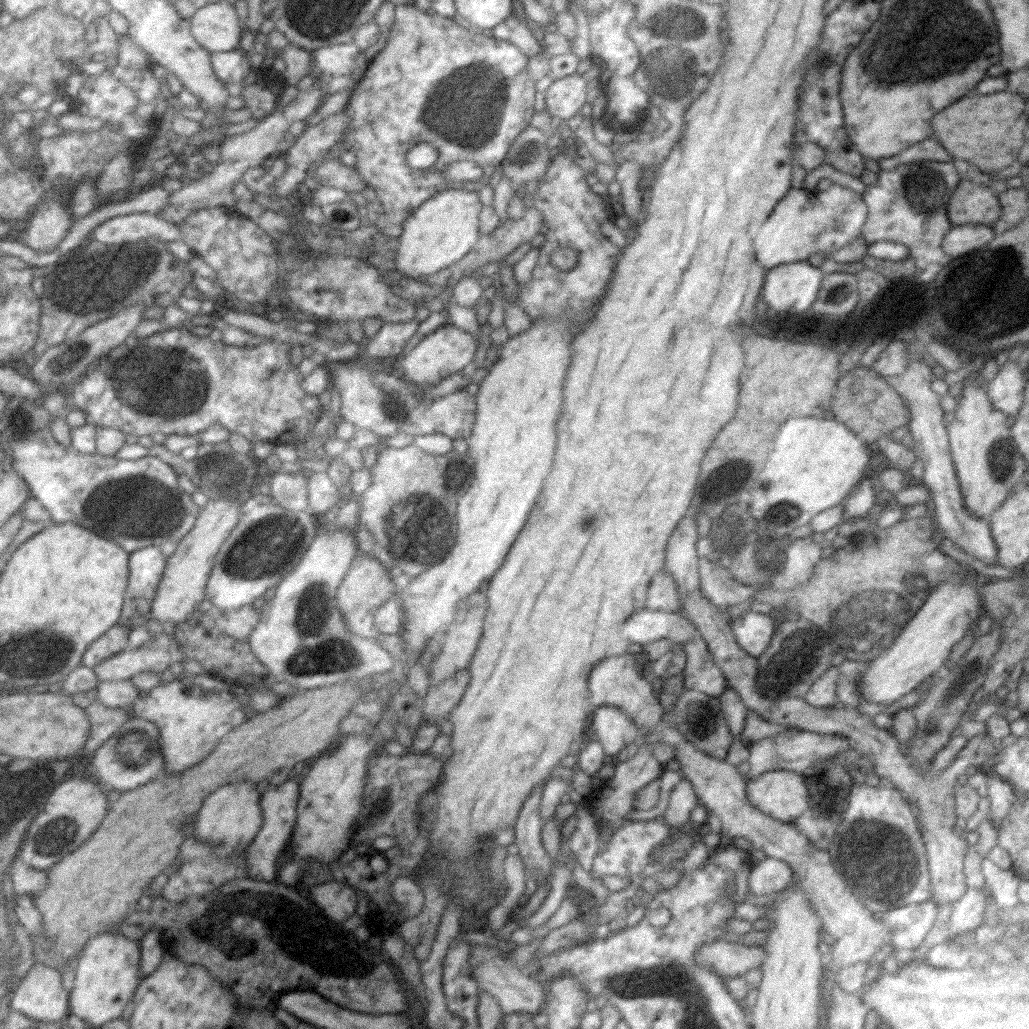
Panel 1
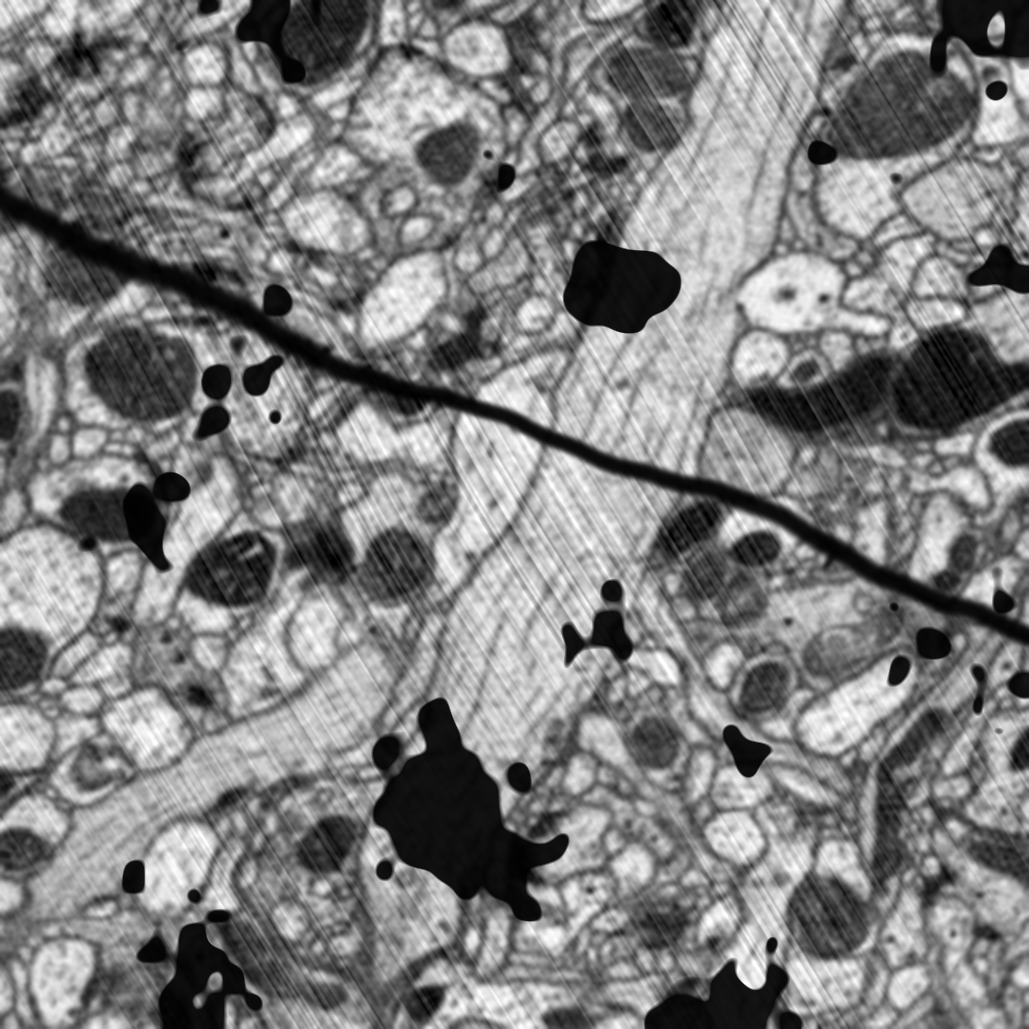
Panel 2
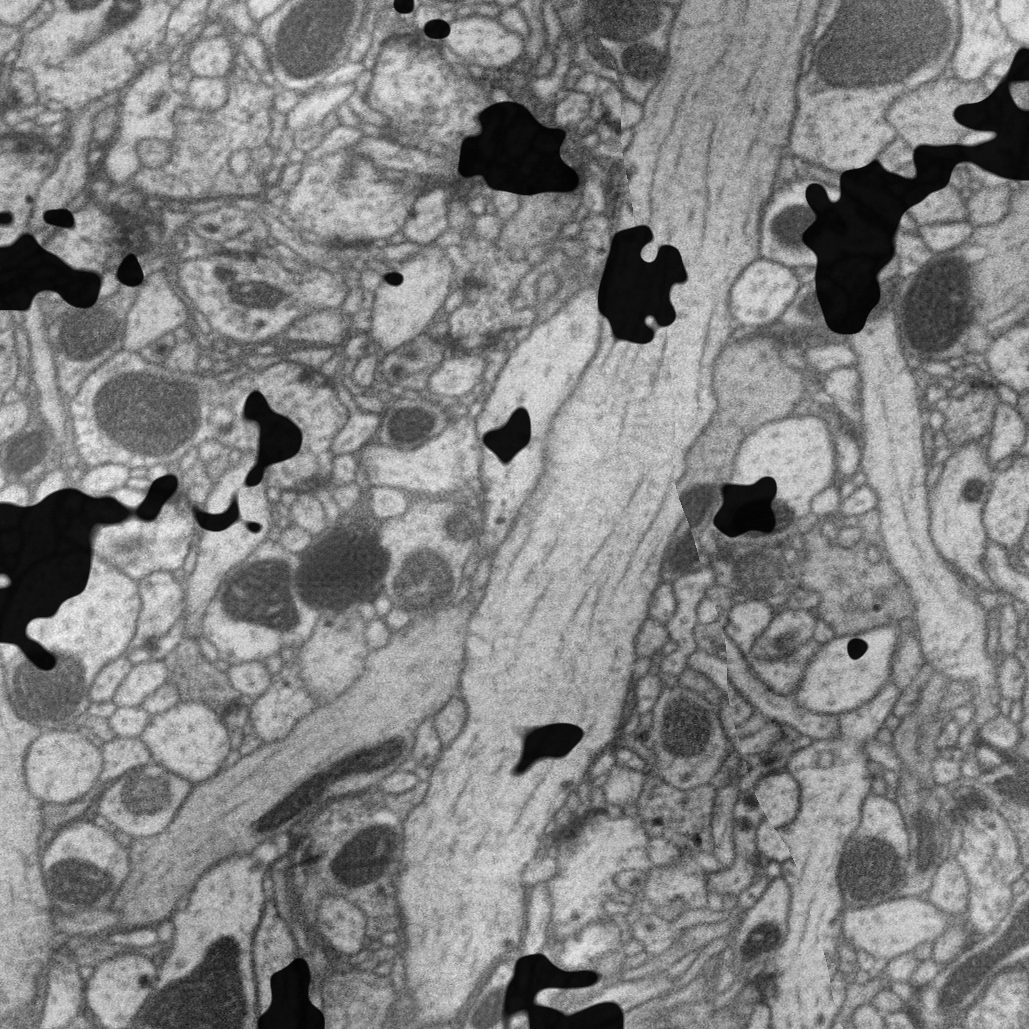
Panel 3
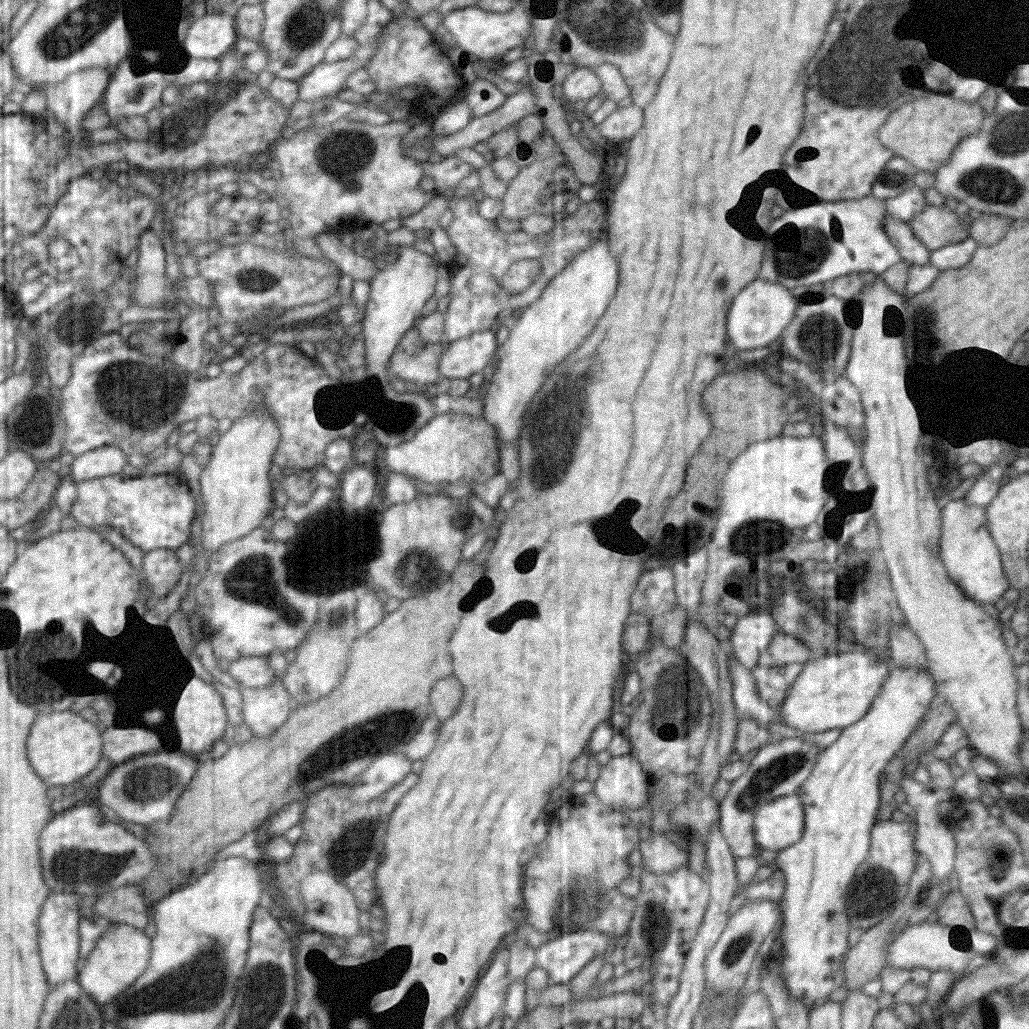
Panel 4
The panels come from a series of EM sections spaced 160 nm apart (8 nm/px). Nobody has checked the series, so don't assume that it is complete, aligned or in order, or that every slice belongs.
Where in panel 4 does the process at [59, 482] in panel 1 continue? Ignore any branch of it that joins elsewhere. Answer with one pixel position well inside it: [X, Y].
[154, 513]

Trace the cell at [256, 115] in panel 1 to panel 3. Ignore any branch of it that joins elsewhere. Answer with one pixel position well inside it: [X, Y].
[199, 169]

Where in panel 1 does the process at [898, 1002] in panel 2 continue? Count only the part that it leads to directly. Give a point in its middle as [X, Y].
[967, 914]

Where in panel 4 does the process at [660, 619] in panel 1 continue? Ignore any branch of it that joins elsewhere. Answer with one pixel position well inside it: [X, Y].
[745, 699]

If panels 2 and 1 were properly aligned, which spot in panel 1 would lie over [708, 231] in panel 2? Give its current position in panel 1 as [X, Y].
[729, 171]

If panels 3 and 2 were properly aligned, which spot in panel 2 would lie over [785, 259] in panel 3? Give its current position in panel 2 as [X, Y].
[775, 333]

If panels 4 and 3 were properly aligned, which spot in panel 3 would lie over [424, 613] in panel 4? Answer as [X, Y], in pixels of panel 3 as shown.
[428, 629]

